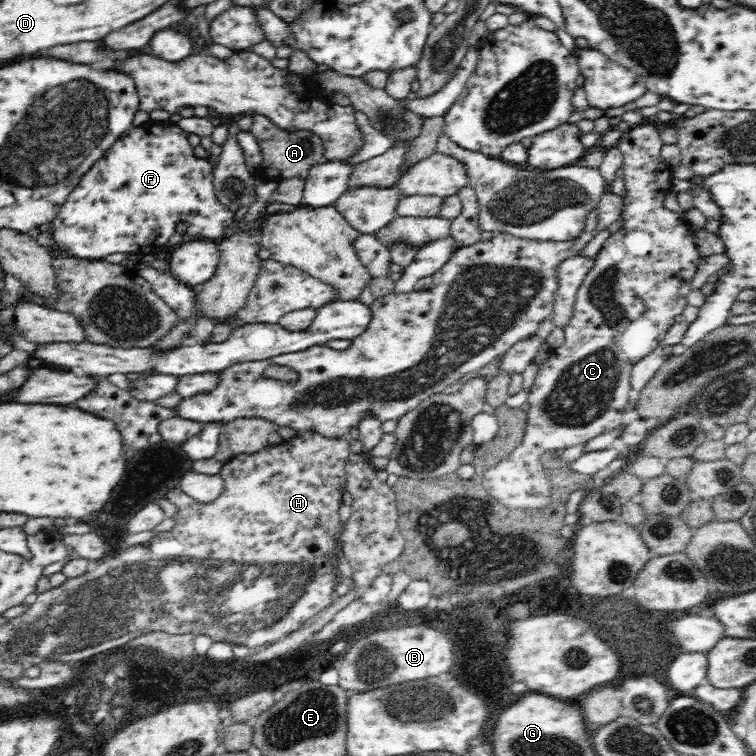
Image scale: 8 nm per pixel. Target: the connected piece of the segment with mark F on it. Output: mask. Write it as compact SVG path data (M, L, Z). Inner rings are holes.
M170 120L147 121L139 127L132 127L120 140L116 140L104 158L100 158L86 172L79 186L72 190L56 218L50 223L50 233L59 248L74 257L91 261L104 259L117 252L141 256L157 254L169 242L170 236L175 232L174 224L179 220L188 222L189 235L202 236L217 243L224 238L222 234L235 219L235 211L224 206L216 197L213 183L214 163L194 157L188 135L189 133Z

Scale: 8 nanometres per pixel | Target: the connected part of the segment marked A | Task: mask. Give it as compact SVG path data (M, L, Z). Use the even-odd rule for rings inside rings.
M254 114L253 123L249 128L259 143L262 167L278 178L298 177L306 179L314 164L328 162L322 139L308 130L284 130L264 114Z

